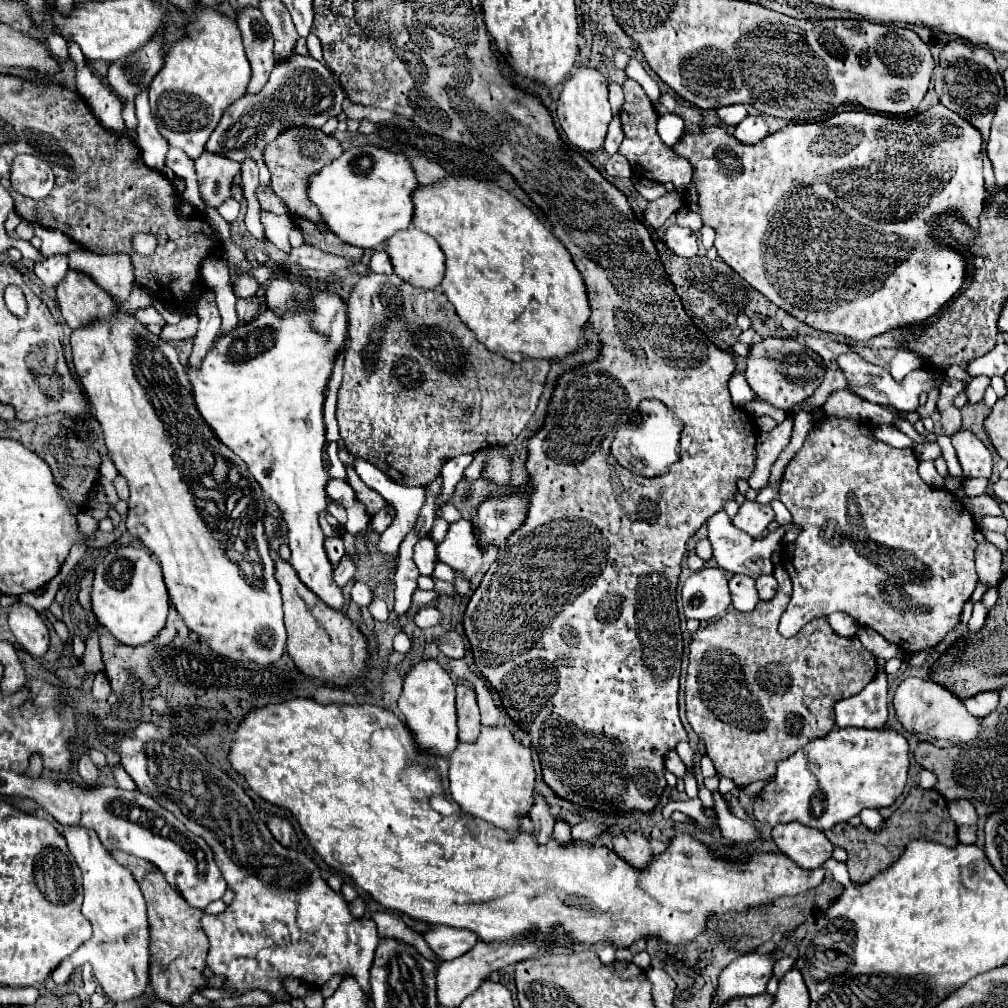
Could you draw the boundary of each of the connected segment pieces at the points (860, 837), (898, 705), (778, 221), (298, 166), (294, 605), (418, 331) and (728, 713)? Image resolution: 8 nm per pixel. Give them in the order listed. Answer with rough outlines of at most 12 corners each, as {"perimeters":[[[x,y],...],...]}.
{"perimeters":[[[912,787],[880,831],[824,831],[854,883],[900,859],[910,841],[960,845],[948,803]],[[932,679],[896,689],[898,721],[938,747],[972,741],[980,719]],[[944,105],[672,147],[718,255],[816,331],[936,317],[982,133]],[[288,129],[266,145],[276,195],[294,217],[322,223],[306,177],[340,153],[320,129]],[[276,563],[288,653],[316,679],[350,685],[366,639]],[[360,277],[340,437],[398,483],[512,443],[550,369]],[[792,581],[690,643],[686,717],[738,787],[834,727],[878,673]]]}

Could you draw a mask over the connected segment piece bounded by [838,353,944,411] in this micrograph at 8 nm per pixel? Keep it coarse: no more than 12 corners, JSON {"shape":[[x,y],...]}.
{"shape":[[856,353],[838,357],[848,387],[862,399],[914,411],[920,391],[942,375],[914,371],[896,381]]}

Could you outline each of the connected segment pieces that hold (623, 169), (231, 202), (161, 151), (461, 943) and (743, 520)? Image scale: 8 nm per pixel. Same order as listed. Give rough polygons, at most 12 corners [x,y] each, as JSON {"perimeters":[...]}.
{"perimeters":[[[622,153],[606,163],[606,173],[630,177],[632,169]],[[226,200],[217,211],[229,223],[235,221],[241,204]],[[148,89],[136,95],[136,145],[152,169],[162,171],[168,141],[150,115]],[[430,925],[422,937],[442,961],[468,953],[478,941],[468,929]],[[744,501],[732,523],[752,537],[776,519],[770,505]]]}

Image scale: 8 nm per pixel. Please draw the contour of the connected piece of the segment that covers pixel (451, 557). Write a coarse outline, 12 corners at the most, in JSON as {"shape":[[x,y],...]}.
{"shape":[[470,521],[452,523],[438,559],[470,581],[482,569]]}

